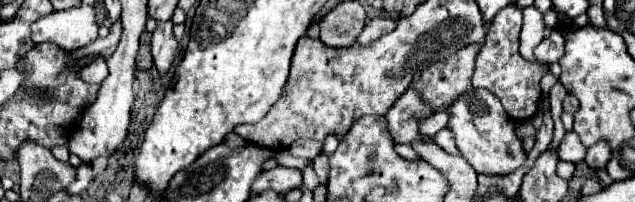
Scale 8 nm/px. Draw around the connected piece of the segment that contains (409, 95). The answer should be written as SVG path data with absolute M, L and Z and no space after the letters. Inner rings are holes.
M409 88L399 98L399 102L395 102L395 106L391 106L391 110L385 114L393 140L397 144L407 144L407 146L415 140L432 142L431 136L423 136L419 132L419 122L417 122L419 118L427 118L429 114L431 112L421 106L419 94L413 88Z

